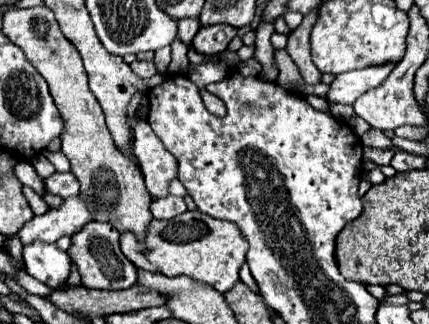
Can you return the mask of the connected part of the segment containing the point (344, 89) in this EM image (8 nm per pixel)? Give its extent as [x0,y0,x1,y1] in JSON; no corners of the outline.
[327,62,397,104]

